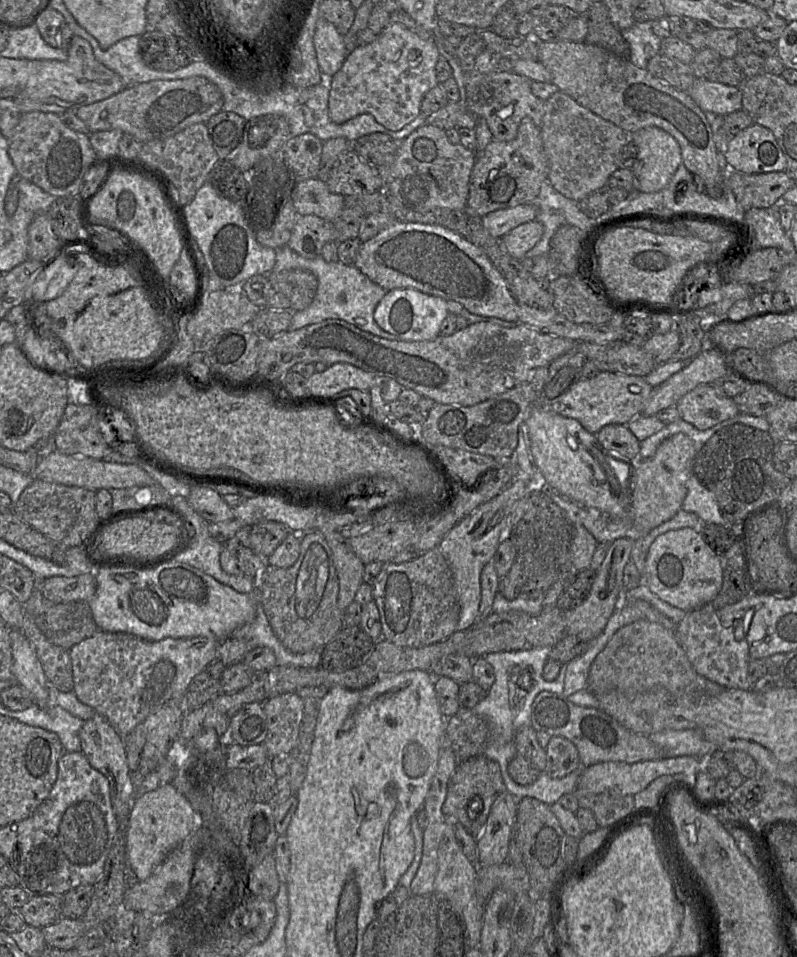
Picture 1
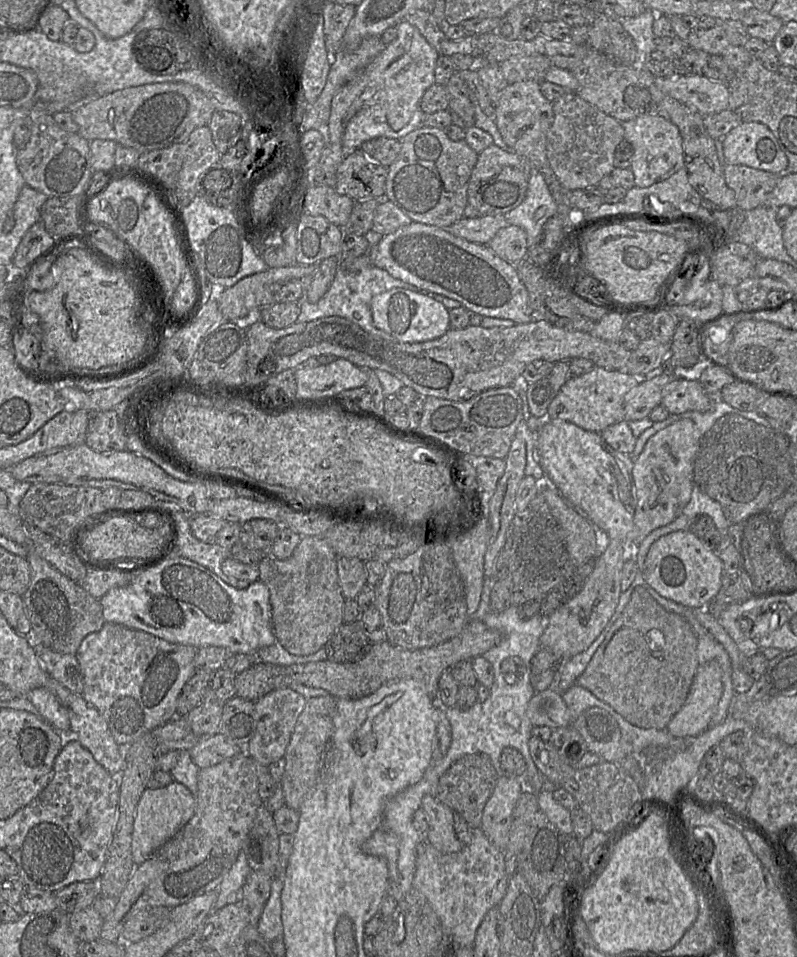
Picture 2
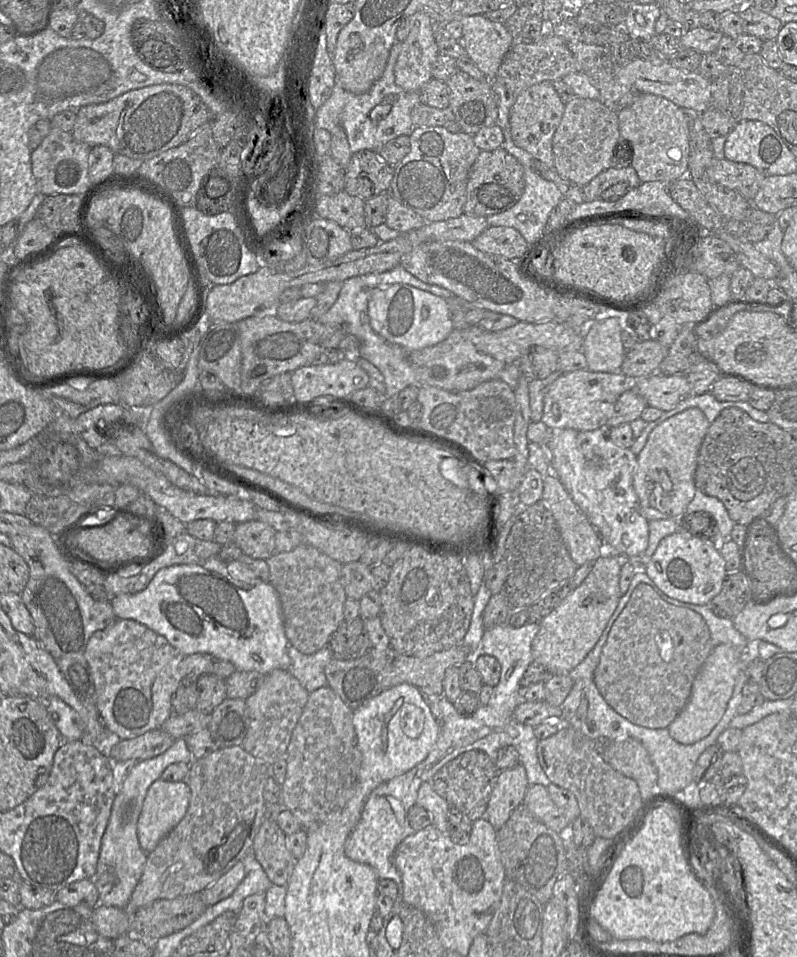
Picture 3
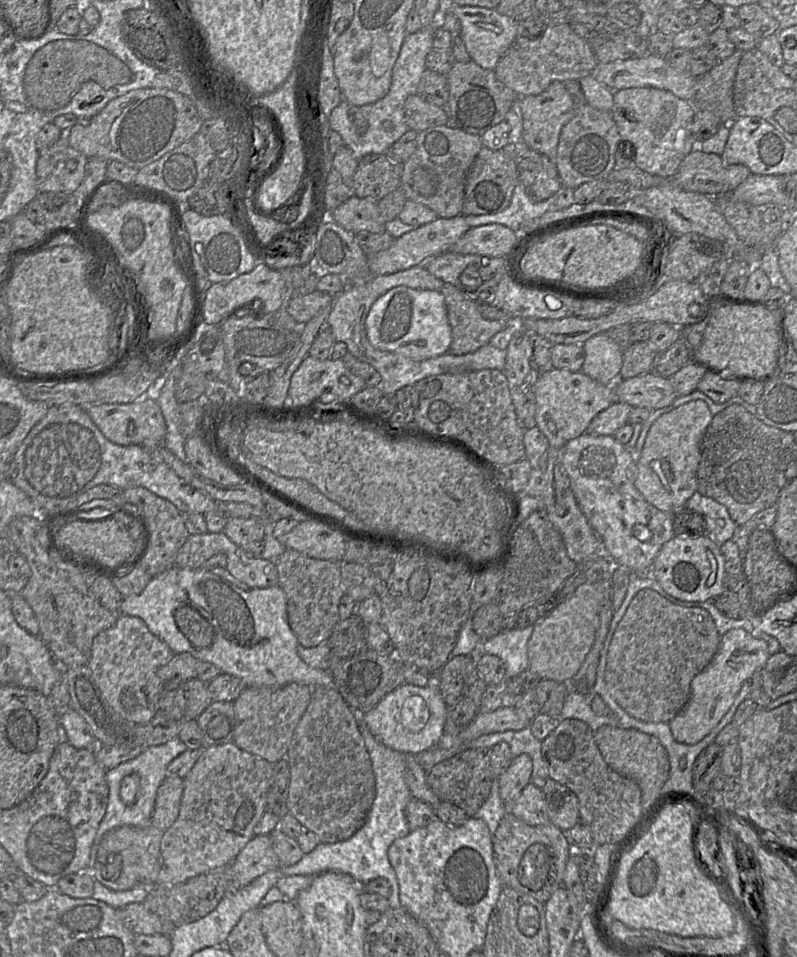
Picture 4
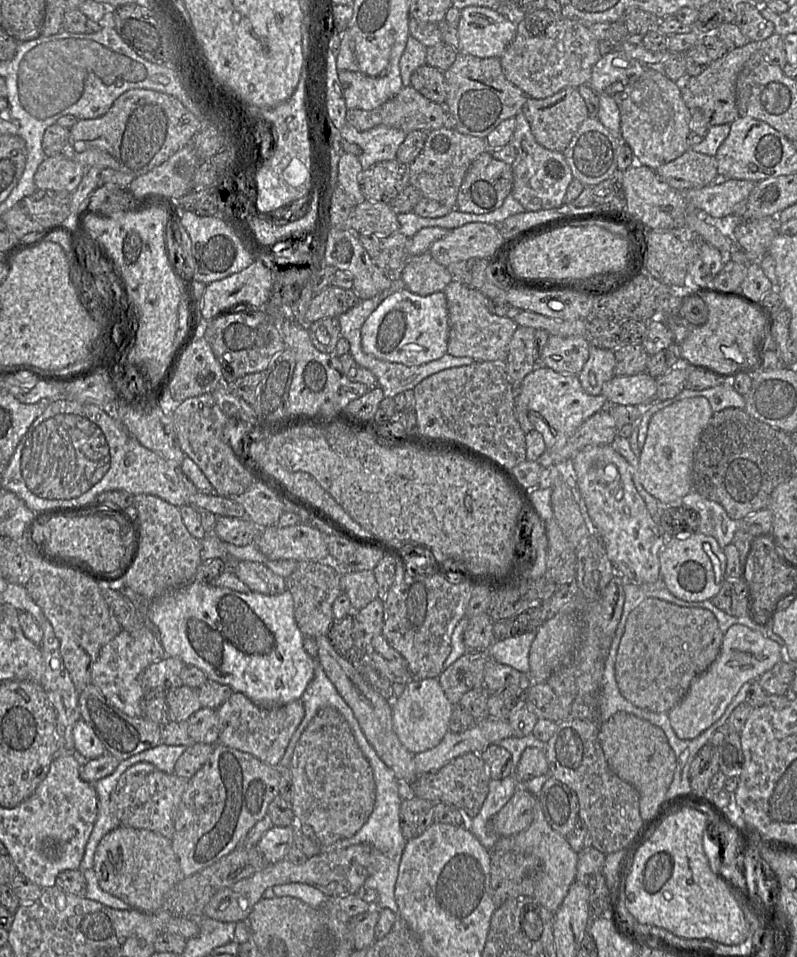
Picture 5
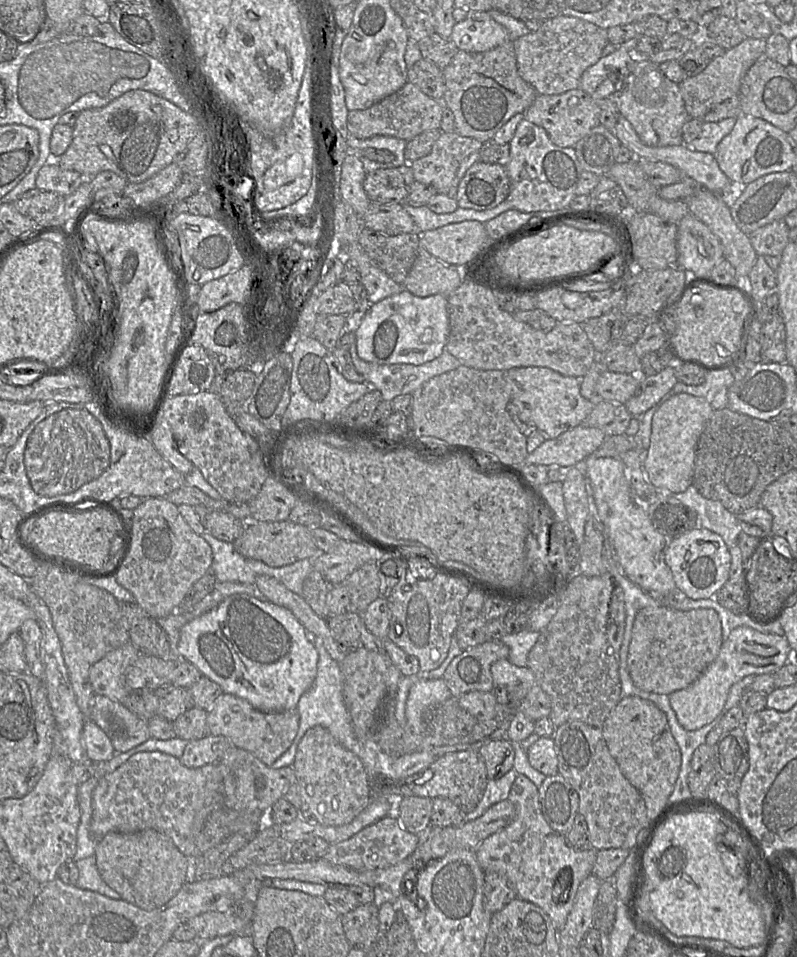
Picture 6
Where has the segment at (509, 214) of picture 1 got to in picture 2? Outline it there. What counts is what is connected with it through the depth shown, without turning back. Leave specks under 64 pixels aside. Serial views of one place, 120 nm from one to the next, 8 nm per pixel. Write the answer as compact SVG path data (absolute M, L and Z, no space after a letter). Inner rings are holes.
M504 215L484 216L480 218L462 218L446 228L453 236L469 242L488 245L496 233L509 226Z

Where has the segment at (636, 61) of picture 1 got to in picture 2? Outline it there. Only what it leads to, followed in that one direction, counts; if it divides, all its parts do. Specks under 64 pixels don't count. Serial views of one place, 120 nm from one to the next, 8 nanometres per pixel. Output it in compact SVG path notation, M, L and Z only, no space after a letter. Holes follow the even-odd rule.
M650 9L637 17L622 19L622 26L632 37L637 50L638 65L645 57L656 50L656 37L653 33L653 23L657 14Z

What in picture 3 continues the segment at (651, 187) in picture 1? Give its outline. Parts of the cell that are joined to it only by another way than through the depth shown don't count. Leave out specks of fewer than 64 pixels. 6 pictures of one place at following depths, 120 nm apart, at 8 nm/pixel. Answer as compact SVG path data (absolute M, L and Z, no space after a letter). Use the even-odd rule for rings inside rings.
M636 92L635 101L617 112L620 139L628 141L632 150L631 166L635 169L641 183L660 181L673 182L688 173L689 130L688 112L660 96Z

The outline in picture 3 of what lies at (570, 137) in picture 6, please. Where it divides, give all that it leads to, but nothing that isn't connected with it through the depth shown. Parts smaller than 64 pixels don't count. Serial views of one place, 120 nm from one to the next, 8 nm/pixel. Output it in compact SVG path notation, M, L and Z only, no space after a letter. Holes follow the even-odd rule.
M545 81L521 92L509 112L510 134L514 144L549 168L554 168L552 139L561 122L564 108L565 104L559 98L552 82Z

